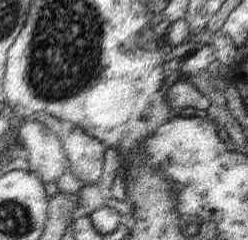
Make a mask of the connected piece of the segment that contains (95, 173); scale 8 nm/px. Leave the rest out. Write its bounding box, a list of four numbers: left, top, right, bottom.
[65,125,107,184]

